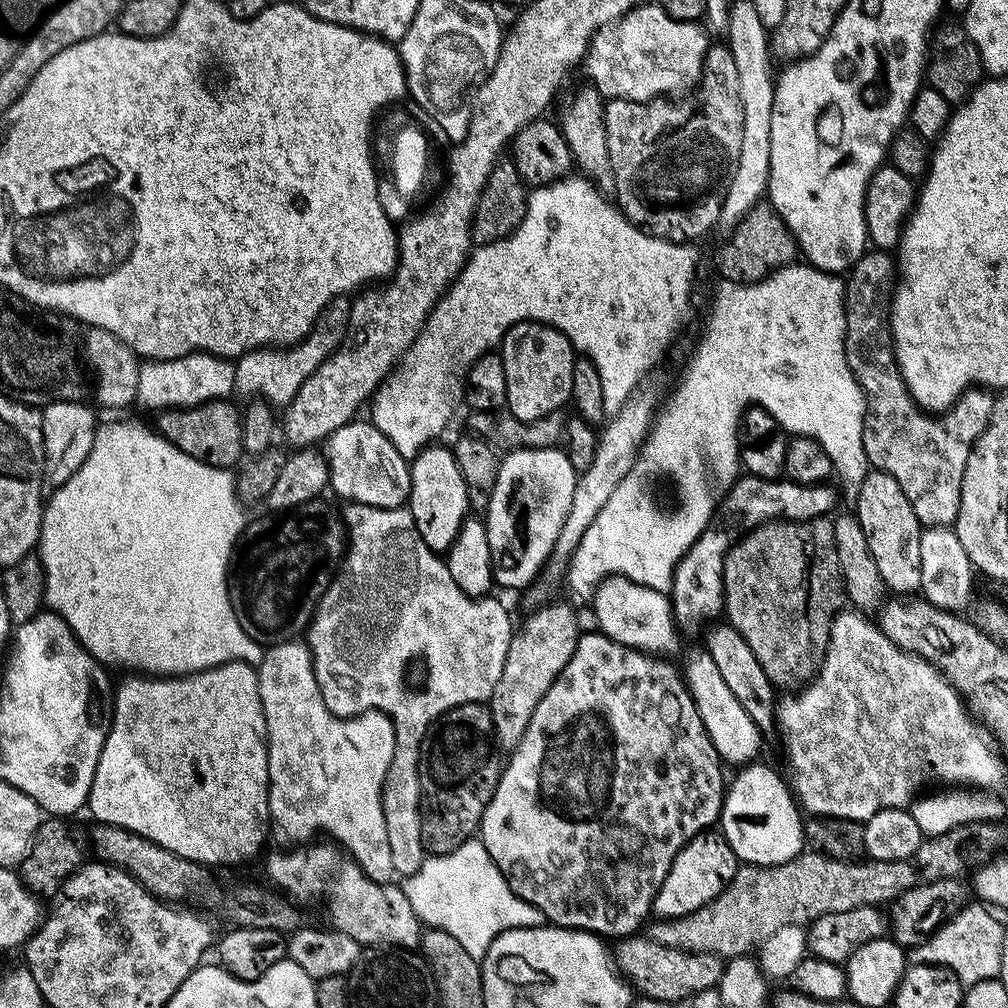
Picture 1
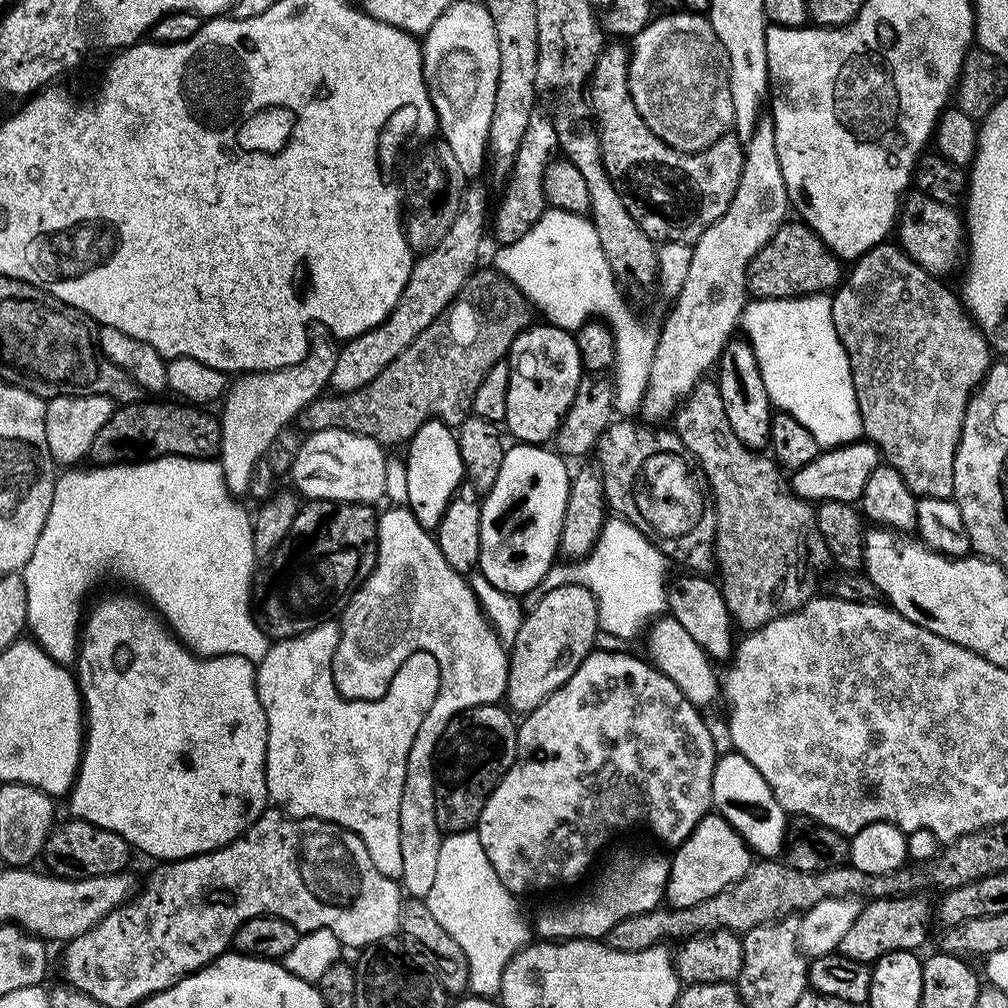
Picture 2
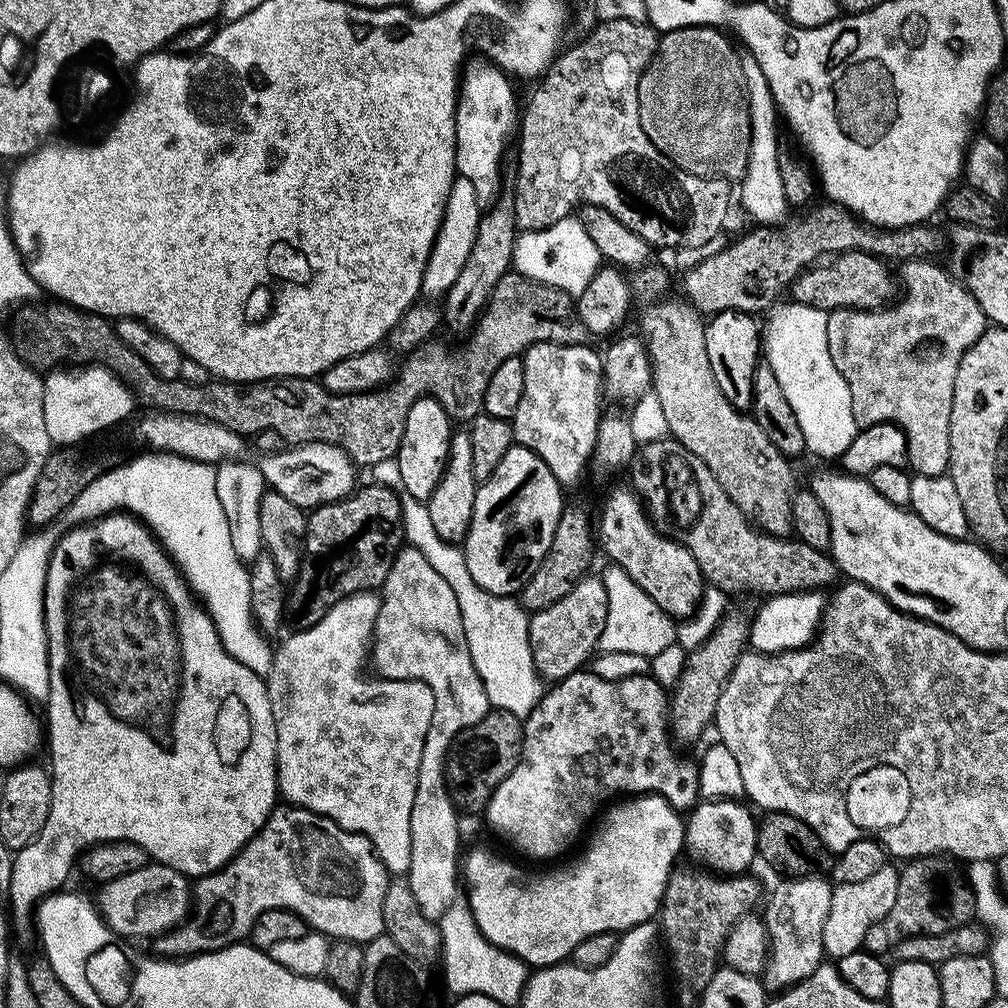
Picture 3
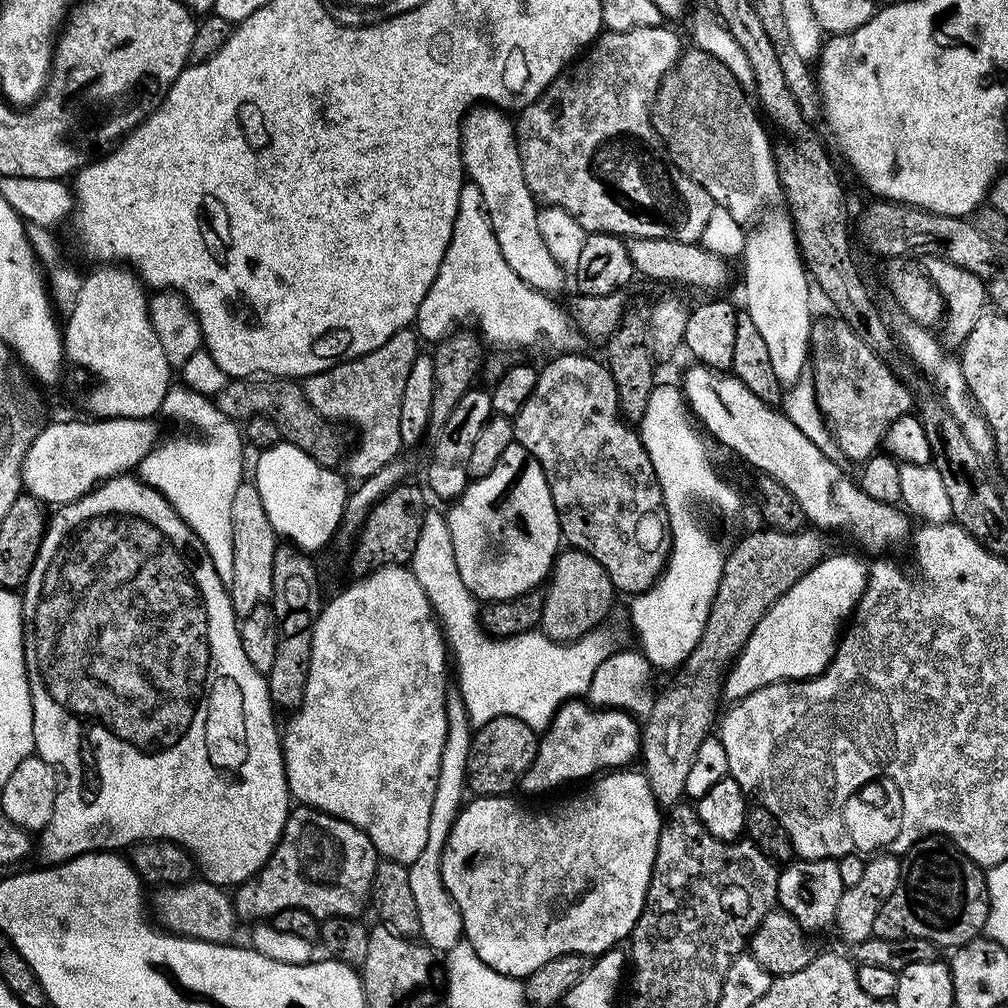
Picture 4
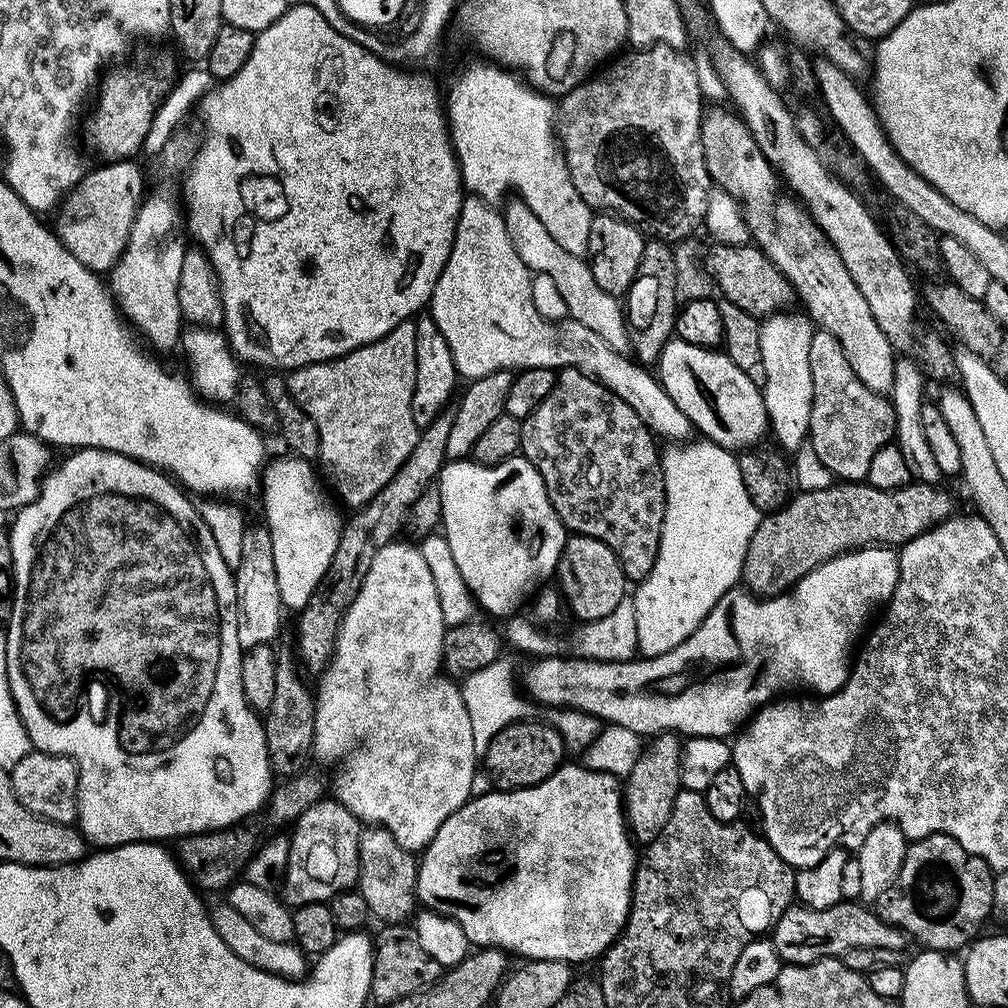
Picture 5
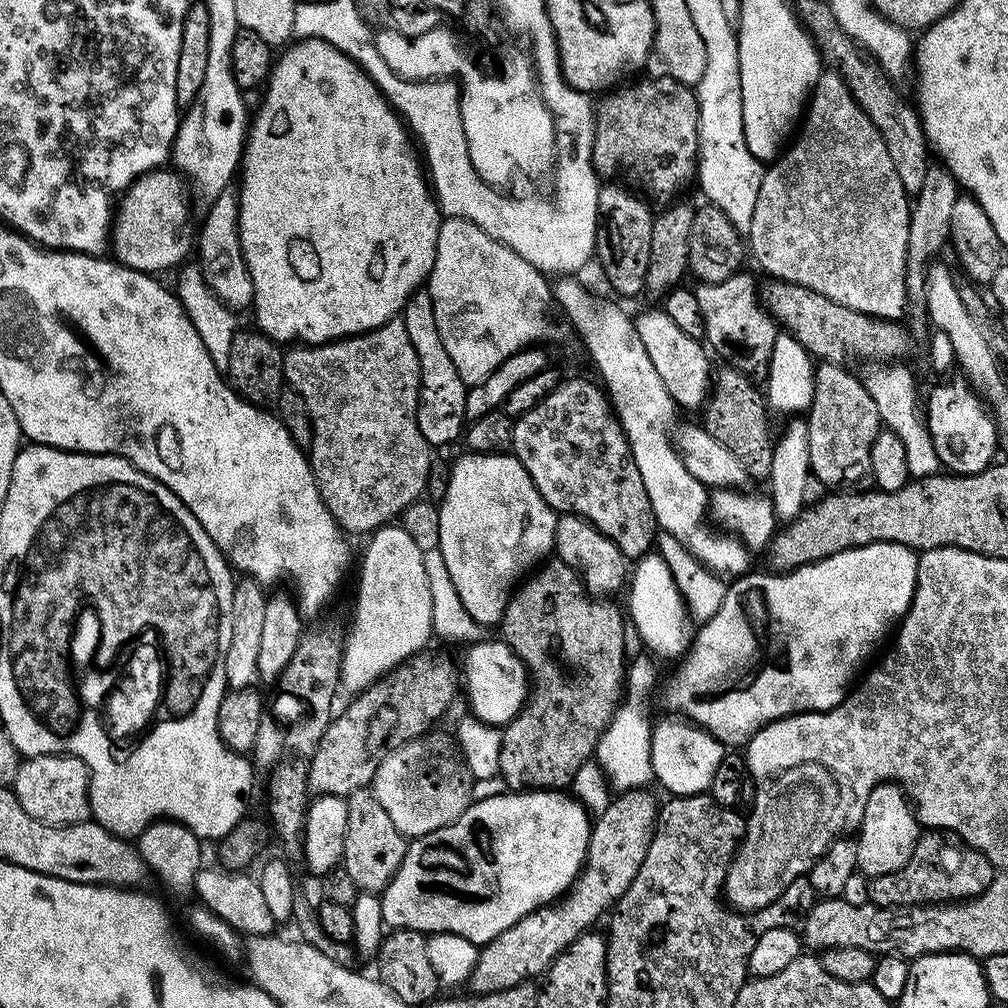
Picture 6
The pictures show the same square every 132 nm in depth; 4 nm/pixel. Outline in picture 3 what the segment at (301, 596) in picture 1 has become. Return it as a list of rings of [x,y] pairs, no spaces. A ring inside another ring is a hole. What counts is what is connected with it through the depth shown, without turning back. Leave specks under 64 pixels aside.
[[[375,482],[369,485],[343,500],[332,500],[307,513],[302,562],[286,596],[286,612],[297,629],[314,626],[347,596],[379,589],[386,574],[390,574],[390,566],[394,566],[394,558],[405,547],[397,489]]]

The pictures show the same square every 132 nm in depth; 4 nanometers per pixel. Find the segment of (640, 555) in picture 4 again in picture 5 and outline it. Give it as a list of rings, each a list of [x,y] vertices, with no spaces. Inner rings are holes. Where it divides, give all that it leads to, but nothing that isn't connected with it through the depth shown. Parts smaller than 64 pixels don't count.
[[[576,368],[559,369],[556,373],[554,390],[550,390],[550,394],[546,394],[546,398],[542,398],[542,402],[538,406],[538,410],[534,410],[534,414],[530,414],[522,421],[520,452],[532,463],[534,470],[538,470],[538,474],[542,474],[546,494],[565,529],[578,536],[589,536],[598,538],[598,542],[606,542],[606,546],[610,546],[610,550],[614,550],[614,554],[620,559],[624,575],[632,582],[644,580],[654,570],[655,559],[658,558],[659,538],[664,529],[664,465],[661,449],[659,447],[656,449],[656,444],[658,445],[657,437],[652,435],[652,431],[645,426],[642,418],[638,418],[638,414],[634,414],[634,410],[630,410],[630,406],[626,406],[626,402],[622,402],[622,398],[618,398],[618,394],[614,394],[593,376],[588,376]]]

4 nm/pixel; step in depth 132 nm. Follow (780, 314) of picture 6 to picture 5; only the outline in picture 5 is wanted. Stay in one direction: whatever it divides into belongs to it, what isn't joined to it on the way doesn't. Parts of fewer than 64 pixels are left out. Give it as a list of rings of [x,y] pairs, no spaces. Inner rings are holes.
[[[716,242],[712,246],[706,252],[707,271],[714,281],[715,291],[721,292],[727,303],[757,318],[775,316],[777,312],[793,307],[792,302],[797,299],[795,289],[782,270],[778,270],[778,266],[774,266],[774,262],[770,262],[770,258],[766,258],[766,254],[755,243],[728,245]]]

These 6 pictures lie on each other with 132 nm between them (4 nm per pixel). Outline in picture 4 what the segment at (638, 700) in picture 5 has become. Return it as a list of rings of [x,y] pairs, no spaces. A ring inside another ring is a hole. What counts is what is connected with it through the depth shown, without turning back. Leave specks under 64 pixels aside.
[[[829,554],[820,563],[815,564],[801,580],[794,582],[794,586],[790,586],[790,590],[786,590],[786,594],[782,594],[782,598],[778,598],[778,602],[774,602],[771,610],[758,622],[754,634],[750,634],[746,646],[722,681],[723,699],[735,702],[762,686],[770,686],[783,680],[809,680],[811,676],[826,671],[832,655],[836,653],[836,645],[842,635],[842,629],[852,613],[856,611],[856,603],[862,598],[867,581],[868,564],[860,561],[856,556]]]

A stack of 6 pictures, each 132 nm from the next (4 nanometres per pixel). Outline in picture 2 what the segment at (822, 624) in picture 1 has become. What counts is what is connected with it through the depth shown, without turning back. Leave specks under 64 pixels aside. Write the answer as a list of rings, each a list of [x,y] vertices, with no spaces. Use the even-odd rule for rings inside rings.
[[[705,378],[700,383],[695,384],[691,394],[685,396],[682,403],[677,407],[674,413],[675,420],[674,431],[680,437],[680,441],[686,446],[686,450],[692,454],[697,464],[699,464],[700,471],[704,474],[707,491],[712,497],[712,505],[716,507],[716,542],[714,545],[716,549],[716,568],[718,569],[718,573],[720,572],[718,580],[722,585],[724,601],[728,607],[729,615],[732,616],[733,621],[739,627],[741,624],[744,630],[751,630],[761,628],[764,624],[769,624],[774,618],[789,616],[791,612],[796,612],[807,600],[811,600],[817,595],[816,579],[819,578],[820,572],[824,572],[827,568],[830,568],[828,547],[818,530],[815,507],[809,501],[803,500],[802,497],[794,495],[785,473],[782,471],[780,465],[772,459],[771,455],[754,448],[747,448],[742,442],[738,442],[738,434],[734,434],[734,430],[730,430],[730,422],[726,422],[726,410],[722,402],[720,385],[715,379]]]

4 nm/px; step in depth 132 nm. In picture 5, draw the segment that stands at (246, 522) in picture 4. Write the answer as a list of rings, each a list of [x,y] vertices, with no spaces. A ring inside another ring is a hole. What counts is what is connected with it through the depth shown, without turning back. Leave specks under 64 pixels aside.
[[[263,523],[245,527],[242,534],[242,558],[234,570],[236,577],[236,599],[238,601],[238,642],[247,650],[259,644],[272,644],[280,632],[282,605],[278,594],[278,576],[274,574],[274,542],[270,542],[270,530]]]

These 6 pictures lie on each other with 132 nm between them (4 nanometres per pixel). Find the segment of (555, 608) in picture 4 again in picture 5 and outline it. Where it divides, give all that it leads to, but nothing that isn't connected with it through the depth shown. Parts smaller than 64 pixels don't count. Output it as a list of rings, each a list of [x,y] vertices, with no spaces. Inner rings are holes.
[[[572,534],[565,539],[554,576],[557,581],[560,579],[558,587],[567,611],[572,611],[580,622],[606,618],[606,614],[611,614],[630,592],[630,581],[614,550],[610,550],[606,542],[598,542],[598,538],[589,536]]]

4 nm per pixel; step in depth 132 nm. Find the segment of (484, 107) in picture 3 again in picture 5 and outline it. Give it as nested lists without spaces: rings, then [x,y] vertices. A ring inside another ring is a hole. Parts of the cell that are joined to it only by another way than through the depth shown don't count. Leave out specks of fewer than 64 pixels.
[[[509,199],[503,205],[502,215],[506,222],[506,234],[510,234],[510,242],[514,242],[518,258],[522,258],[529,272],[533,274],[541,272],[542,275],[552,279],[557,294],[564,299],[564,304],[568,307],[567,315],[573,320],[582,322],[582,326],[590,326],[590,330],[594,330],[594,334],[598,334],[598,338],[602,338],[602,342],[606,342],[606,346],[610,346],[615,352],[627,353],[628,321],[624,318],[621,301],[606,294],[606,290],[602,290],[602,286],[594,282],[594,274],[587,259],[583,256],[572,256],[570,250],[554,242],[550,230],[546,230],[546,226],[538,222],[538,218],[532,213],[530,206],[526,206],[524,200]]]

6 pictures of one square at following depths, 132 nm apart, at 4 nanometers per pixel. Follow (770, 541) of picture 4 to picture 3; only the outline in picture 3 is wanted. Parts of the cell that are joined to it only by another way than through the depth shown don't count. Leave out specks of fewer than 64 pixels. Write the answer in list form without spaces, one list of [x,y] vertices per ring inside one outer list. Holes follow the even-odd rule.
[[[725,615],[716,629],[705,638],[701,645],[689,651],[684,657],[684,669],[676,680],[676,689],[671,689],[668,706],[670,735],[681,745],[692,744],[716,719],[718,698],[724,684],[730,678],[738,658],[750,644],[750,620],[746,615]],[[681,740],[681,741],[680,741]]]

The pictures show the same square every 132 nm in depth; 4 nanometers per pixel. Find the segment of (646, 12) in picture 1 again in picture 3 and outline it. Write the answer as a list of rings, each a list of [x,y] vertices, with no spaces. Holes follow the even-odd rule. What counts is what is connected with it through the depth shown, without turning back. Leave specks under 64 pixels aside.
[[[707,26],[663,33],[651,62],[640,74],[638,114],[646,138],[670,162],[695,176],[718,176],[736,182],[748,165],[750,110],[741,53],[724,35],[721,29]]]

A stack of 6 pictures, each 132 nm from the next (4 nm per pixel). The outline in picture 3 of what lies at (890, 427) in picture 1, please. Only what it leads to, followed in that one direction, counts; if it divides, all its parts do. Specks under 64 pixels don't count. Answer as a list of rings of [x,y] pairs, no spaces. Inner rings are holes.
[[[926,259],[905,260],[899,268],[898,280],[903,288],[899,299],[883,308],[834,309],[828,313],[826,322],[826,346],[830,346],[830,358],[834,358],[838,374],[842,374],[846,386],[850,386],[850,406],[857,429],[872,424],[897,424],[906,438],[907,467],[918,476],[943,476],[950,462],[954,377],[966,350],[982,338],[986,327],[984,311],[978,302],[974,302],[974,294],[970,294],[970,290],[966,290],[947,267],[940,265],[939,268],[936,262]]]

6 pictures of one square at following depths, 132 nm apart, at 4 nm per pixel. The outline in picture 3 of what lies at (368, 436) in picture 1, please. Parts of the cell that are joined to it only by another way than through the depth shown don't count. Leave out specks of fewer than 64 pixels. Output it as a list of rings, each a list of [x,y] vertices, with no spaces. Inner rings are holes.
[[[297,444],[285,447],[283,452],[261,455],[259,459],[258,466],[262,470],[265,485],[271,491],[290,498],[294,506],[305,510],[319,508],[332,500],[343,500],[357,487],[357,465],[336,444]]]

